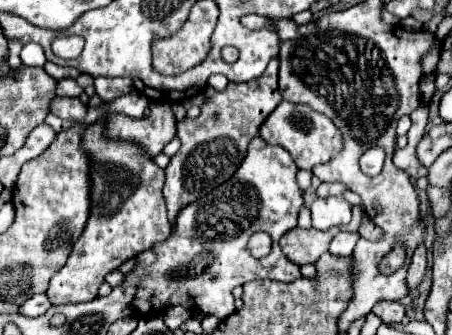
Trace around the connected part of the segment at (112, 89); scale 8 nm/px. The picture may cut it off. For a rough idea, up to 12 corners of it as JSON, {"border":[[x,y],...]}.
{"border":[[96,78],[94,88],[104,102],[130,94],[128,78]]}

